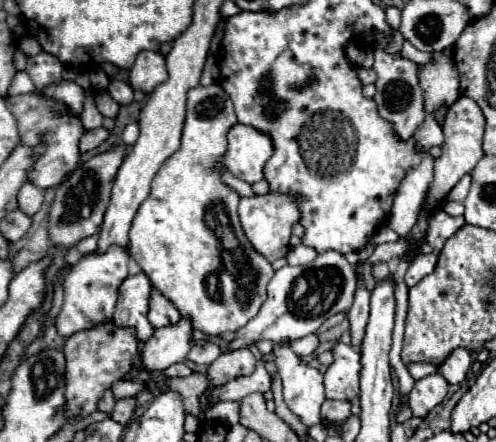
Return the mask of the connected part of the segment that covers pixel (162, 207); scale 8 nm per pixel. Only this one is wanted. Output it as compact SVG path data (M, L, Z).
M219 83L193 87L189 91L187 119L179 153L175 153L175 157L171 157L171 161L167 161L167 165L163 165L163 169L155 175L151 195L139 207L129 233L129 253L151 279L153 287L177 307L181 317L191 321L195 331L201 331L205 335L235 331L251 321L267 299L265 287L275 273L271 263L253 249L241 229L237 217L239 195L223 185L219 173L213 169L215 165L219 165L219 157L223 157L227 149L227 129L231 129L231 125L235 123L237 117L231 97Z

